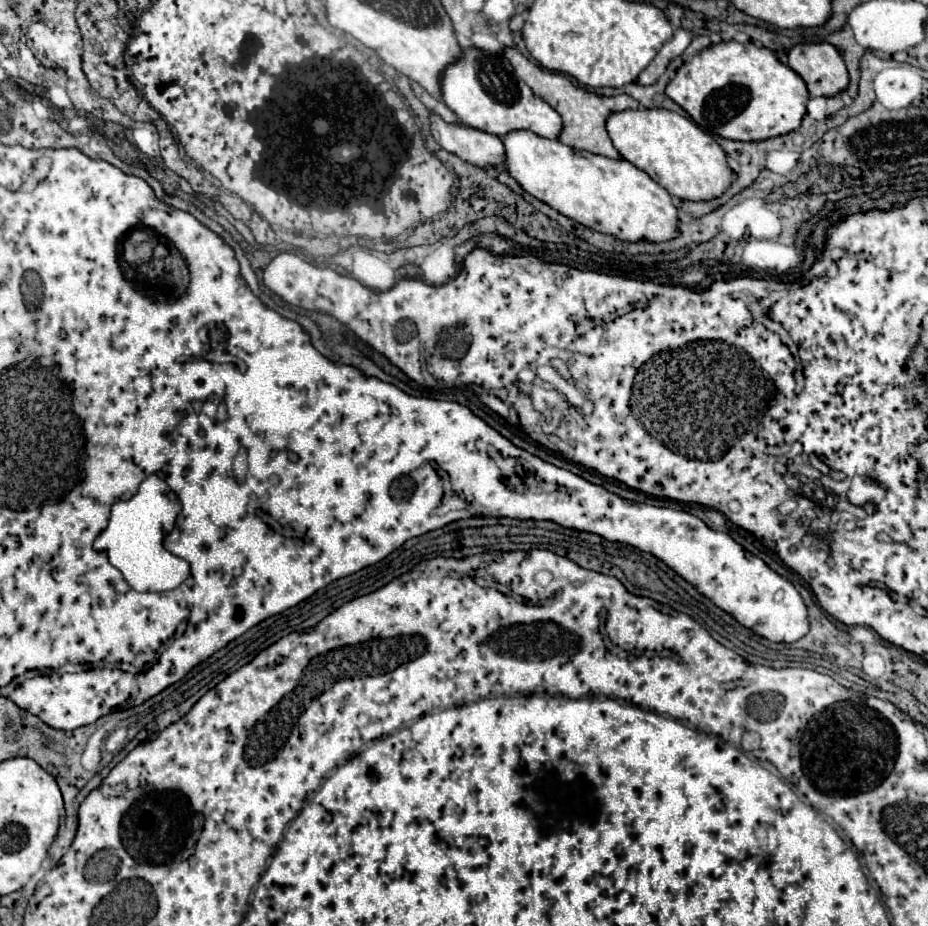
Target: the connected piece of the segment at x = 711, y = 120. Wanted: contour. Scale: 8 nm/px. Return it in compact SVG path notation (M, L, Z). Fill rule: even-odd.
M721 41L695 53L679 67L677 75L665 87L665 93L677 105L681 105L699 127L707 129L713 135L721 135L735 141L761 141L795 131L801 125L805 105L809 101L805 81L793 69L781 63L771 49L757 47L751 41L745 45L737 41Z

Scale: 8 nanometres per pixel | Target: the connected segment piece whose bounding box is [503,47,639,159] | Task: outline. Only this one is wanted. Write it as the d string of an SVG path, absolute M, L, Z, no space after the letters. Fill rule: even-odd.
M507 47L503 51L503 55L513 65L517 77L523 79L533 89L535 95L545 99L561 115L561 119L563 119L563 131L559 135L561 143L565 143L569 147L575 147L575 149L585 149L585 151L591 151L591 153L597 153L597 155L605 155L605 157L611 157L611 159L619 159L619 153L611 145L611 139L605 131L605 119L613 111L637 109L639 103L631 95L621 93L621 95L613 95L613 97L603 97L603 95L591 93L587 89L581 89L581 87L573 85L565 75L555 73L555 71L547 71L547 69L535 65L525 55L521 55L521 51L517 47Z

